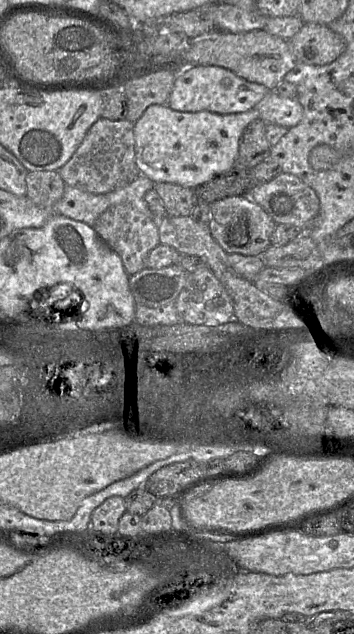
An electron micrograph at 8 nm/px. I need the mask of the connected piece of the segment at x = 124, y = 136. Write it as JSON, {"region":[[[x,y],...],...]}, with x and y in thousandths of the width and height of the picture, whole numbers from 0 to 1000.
{"region":[[[285,185],[251,203],[198,252],[164,271],[186,292],[260,306],[297,306],[370,290],[390,278],[381,259],[379,196]]]}

